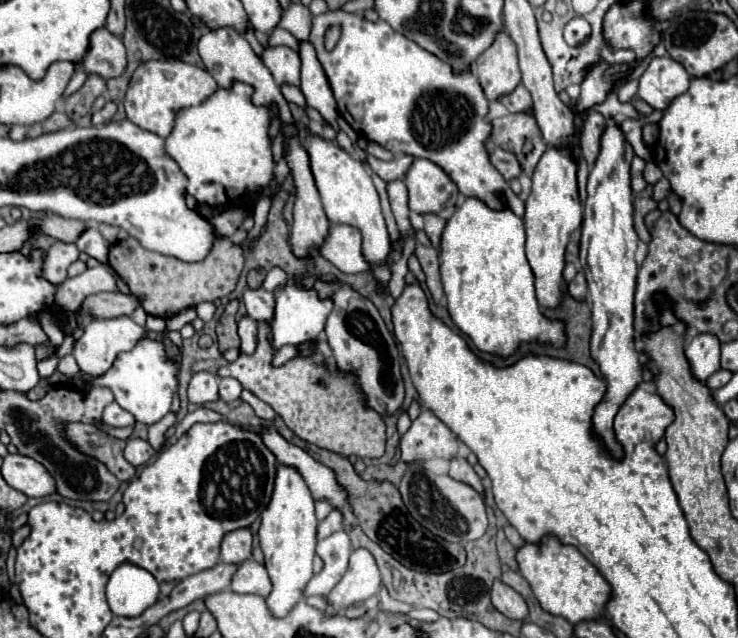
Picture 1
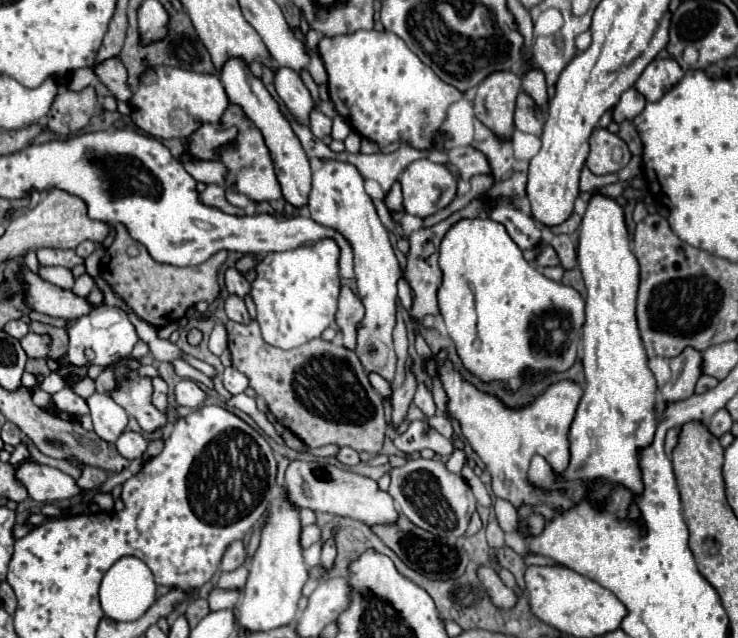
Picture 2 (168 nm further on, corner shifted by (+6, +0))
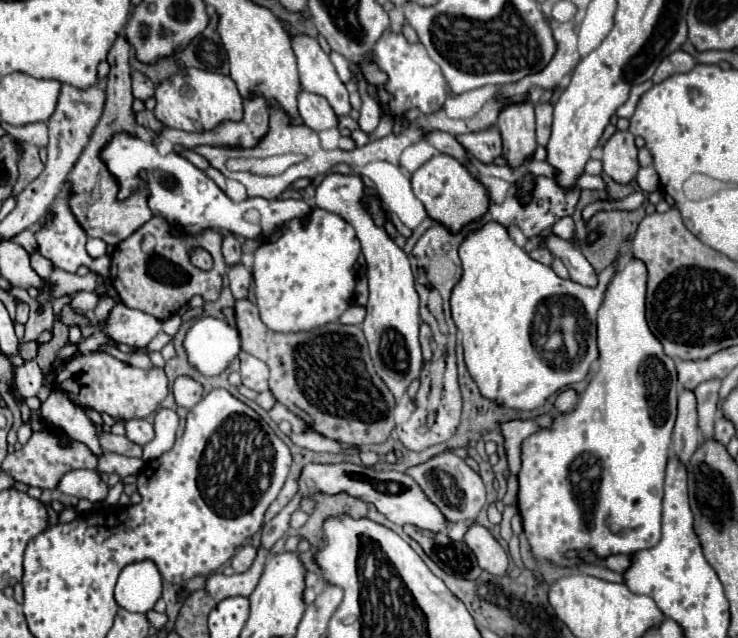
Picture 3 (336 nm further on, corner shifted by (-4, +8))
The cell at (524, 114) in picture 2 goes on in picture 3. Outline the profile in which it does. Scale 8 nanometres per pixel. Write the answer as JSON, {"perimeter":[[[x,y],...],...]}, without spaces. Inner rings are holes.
{"perimeter":[[[538,102],[534,104],[534,108],[536,108],[536,138],[540,146],[546,146],[552,128],[552,104]]]}

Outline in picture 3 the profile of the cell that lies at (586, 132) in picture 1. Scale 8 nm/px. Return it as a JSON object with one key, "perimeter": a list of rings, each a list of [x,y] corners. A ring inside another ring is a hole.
{"perimeter":[[[618,130],[604,144],[604,174],[616,182],[630,182],[638,172],[638,148],[634,144],[634,134],[630,130]]]}

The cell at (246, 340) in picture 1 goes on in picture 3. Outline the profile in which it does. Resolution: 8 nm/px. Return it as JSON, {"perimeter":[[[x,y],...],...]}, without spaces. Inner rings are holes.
{"perimeter":[[[240,264],[228,270],[228,278],[230,278],[230,290],[232,296],[236,300],[240,298],[248,298],[248,288],[250,288],[250,272]]]}

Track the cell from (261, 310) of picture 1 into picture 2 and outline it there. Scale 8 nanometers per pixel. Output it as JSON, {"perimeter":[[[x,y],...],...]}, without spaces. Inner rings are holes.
{"perimeter":[[[228,268],[224,272],[224,282],[230,294],[238,294],[238,296],[246,296],[250,292],[250,284],[248,280],[236,270],[236,268]]]}

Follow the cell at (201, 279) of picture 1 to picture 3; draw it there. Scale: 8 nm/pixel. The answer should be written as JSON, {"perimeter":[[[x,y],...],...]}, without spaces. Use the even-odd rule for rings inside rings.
{"perimeter":[[[150,218],[144,226],[140,226],[140,230],[130,234],[124,242],[114,248],[110,256],[110,280],[118,292],[118,298],[126,306],[142,310],[158,320],[168,320],[196,294],[200,294],[206,302],[218,300],[222,290],[222,276],[228,266],[222,256],[222,234],[218,234],[216,230],[206,230],[202,232],[202,236],[176,238],[170,234],[166,220],[158,220],[164,218]],[[144,234],[152,234],[156,238],[156,248],[152,254],[142,254],[140,250],[140,240]],[[198,248],[206,248],[206,252],[210,252],[214,260],[212,270],[200,270],[190,262],[192,252]]]}

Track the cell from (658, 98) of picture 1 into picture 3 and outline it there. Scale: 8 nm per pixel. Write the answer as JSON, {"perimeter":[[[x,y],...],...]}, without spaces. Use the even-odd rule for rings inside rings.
{"perimeter":[[[676,50],[676,52],[672,52],[668,58],[664,58],[664,60],[660,62],[660,66],[658,66],[652,82],[654,82],[654,84],[660,84],[660,82],[664,82],[664,78],[668,78],[668,76],[672,76],[672,74],[678,74],[678,72],[688,72],[688,70],[692,70],[694,66],[696,66],[694,56],[690,56],[688,52]]]}

